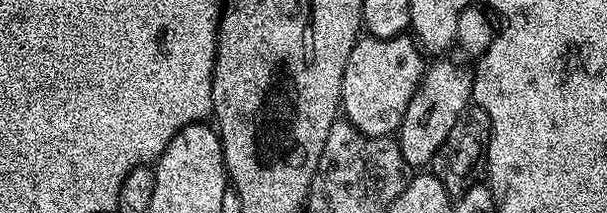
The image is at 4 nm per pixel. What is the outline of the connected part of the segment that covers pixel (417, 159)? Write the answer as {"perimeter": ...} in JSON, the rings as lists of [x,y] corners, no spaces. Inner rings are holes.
{"perimeter":[[[438,60],[426,67],[422,83],[413,92],[413,100],[409,100],[409,108],[405,108],[405,116],[397,131],[397,141],[401,148],[401,156],[408,167],[423,168],[431,161],[431,157],[441,148],[441,144],[449,136],[453,124],[472,105],[472,75],[456,70],[450,60]]]}

